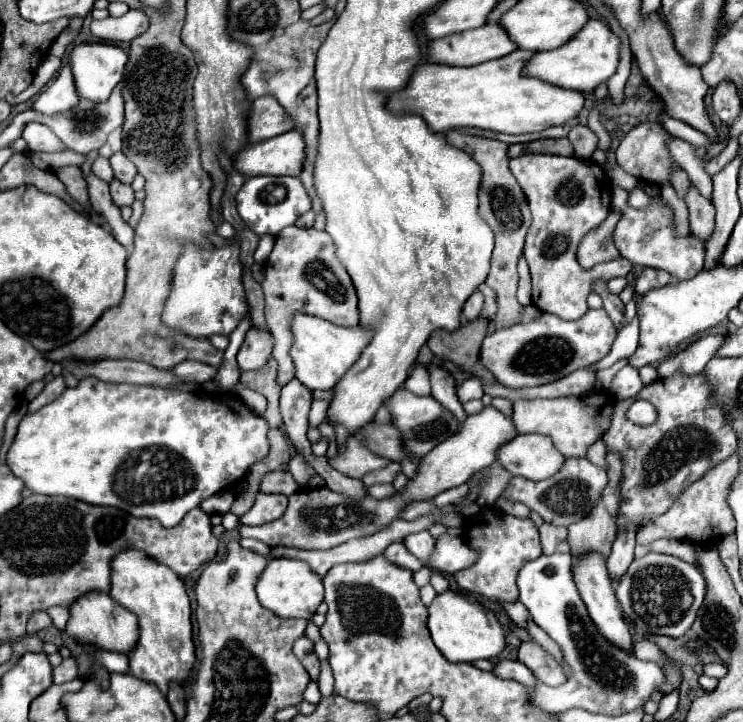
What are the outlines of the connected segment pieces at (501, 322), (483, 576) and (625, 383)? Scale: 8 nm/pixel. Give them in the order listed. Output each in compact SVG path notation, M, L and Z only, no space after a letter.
M449 130L447 140L453 146L469 152L473 156L473 160L479 162L479 166L483 168L483 184L479 190L479 214L495 234L495 250L491 256L491 270L489 270L485 284L497 292L497 304L499 304L499 310L491 318L491 322L495 324L497 330L513 326L521 320L521 312L523 312L523 306L517 302L517 296L515 296L517 280L519 280L517 260L523 254L525 234L531 226L531 210L525 202L525 194L523 194L521 186L517 184L515 176L509 170L509 156L507 156L509 146L499 140L471 136L471 134L463 134L459 130Z
M483 508L477 516L467 518L463 526L465 526L465 538L469 546L479 552L479 560L471 568L465 568L455 574L457 584L467 592L475 592L491 600L515 602L519 598L519 590L515 584L517 572L525 562L541 556L539 530L533 524L533 520L521 520L515 516L503 514L497 508Z
M629 366L629 372L621 370L615 376L612 382L611 396L615 400L631 398L631 396L639 394L641 388L643 388L643 382L639 378L639 370L633 368L633 366Z

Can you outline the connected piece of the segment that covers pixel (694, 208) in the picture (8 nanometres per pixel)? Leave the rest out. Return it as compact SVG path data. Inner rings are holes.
M693 186L685 198L687 208L689 208L689 224L691 224L691 234L697 236L699 240L707 242L711 236L711 230L715 228L715 206L705 200Z

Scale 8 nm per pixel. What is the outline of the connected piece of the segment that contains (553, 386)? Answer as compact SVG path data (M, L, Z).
M591 368L585 370L575 370L573 374L545 384L537 388L523 388L523 390L513 390L505 388L499 382L483 382L483 390L489 396L501 396L511 402L517 400L535 400L535 398L561 398L561 396L583 396L595 390L595 372Z

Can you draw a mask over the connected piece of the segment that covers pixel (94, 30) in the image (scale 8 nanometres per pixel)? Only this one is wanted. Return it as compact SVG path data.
M129 10L119 18L105 18L91 22L91 34L105 42L131 42L139 34L143 34L149 26L149 18L141 10Z

